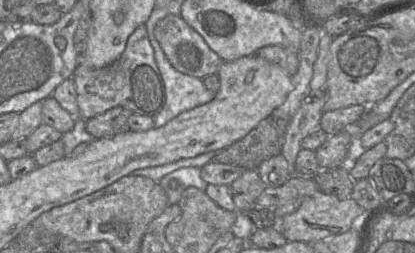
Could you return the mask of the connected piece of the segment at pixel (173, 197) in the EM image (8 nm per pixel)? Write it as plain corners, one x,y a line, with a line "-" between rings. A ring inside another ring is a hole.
184,167
166,174
159,184
164,189
168,202
178,204
183,191
188,187
196,187
205,191
208,183
201,178
201,170
198,167

